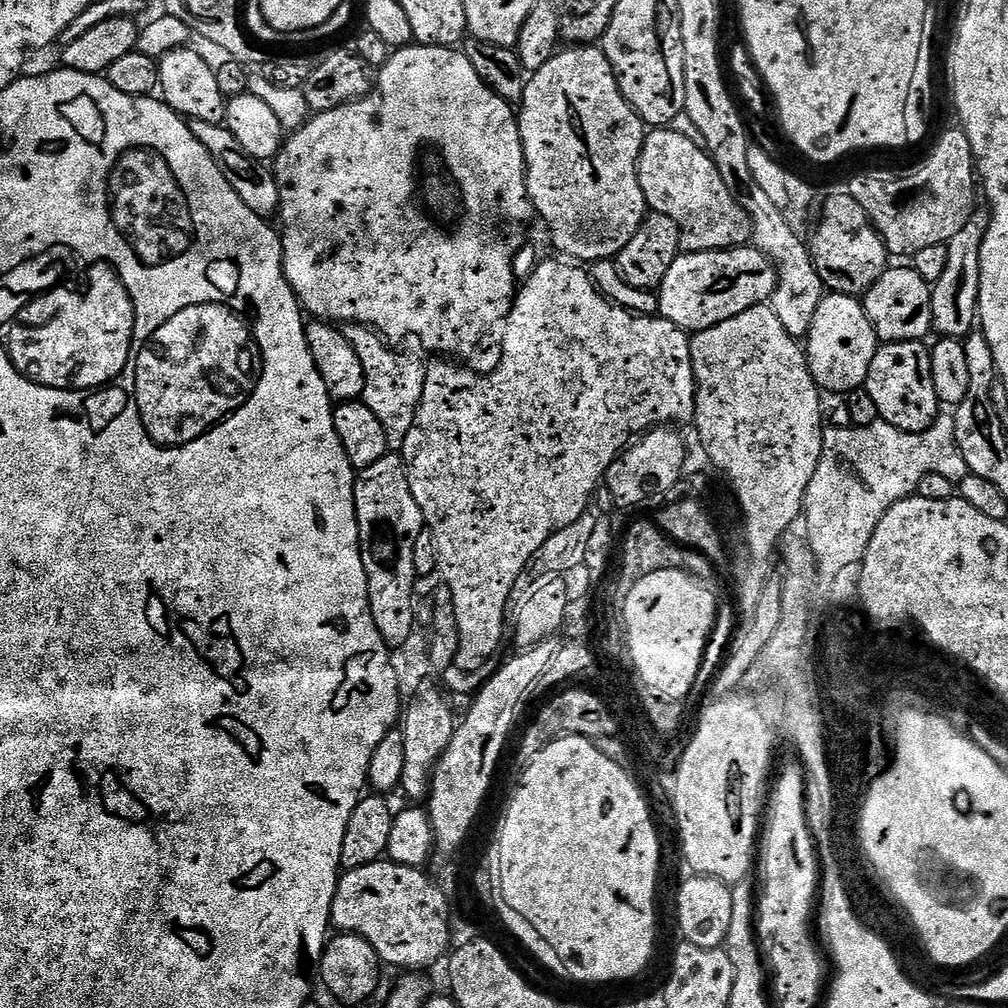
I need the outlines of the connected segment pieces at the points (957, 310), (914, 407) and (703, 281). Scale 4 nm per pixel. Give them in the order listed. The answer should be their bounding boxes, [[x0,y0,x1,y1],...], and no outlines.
[[932,206,990,338],[863,340,942,432],[659,246,776,334]]

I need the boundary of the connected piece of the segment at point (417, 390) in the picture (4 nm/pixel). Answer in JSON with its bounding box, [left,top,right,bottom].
[343,324,425,453]

